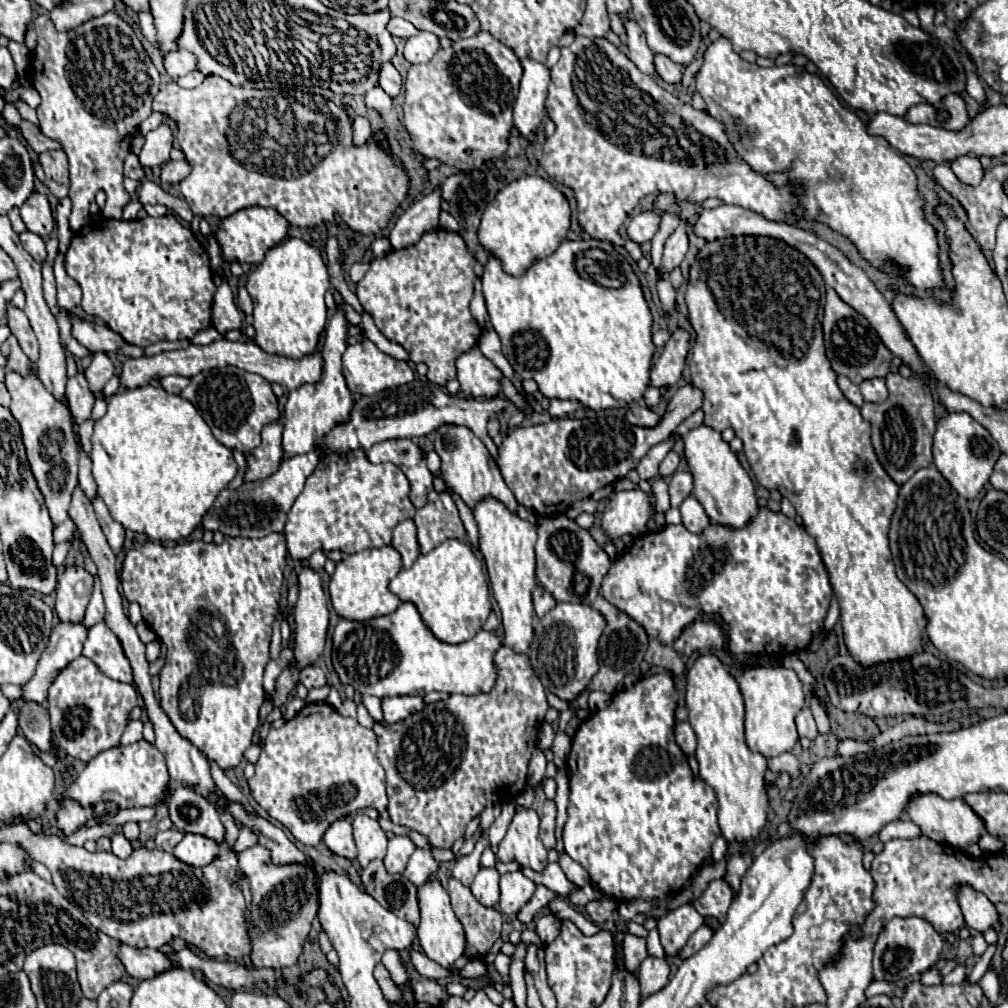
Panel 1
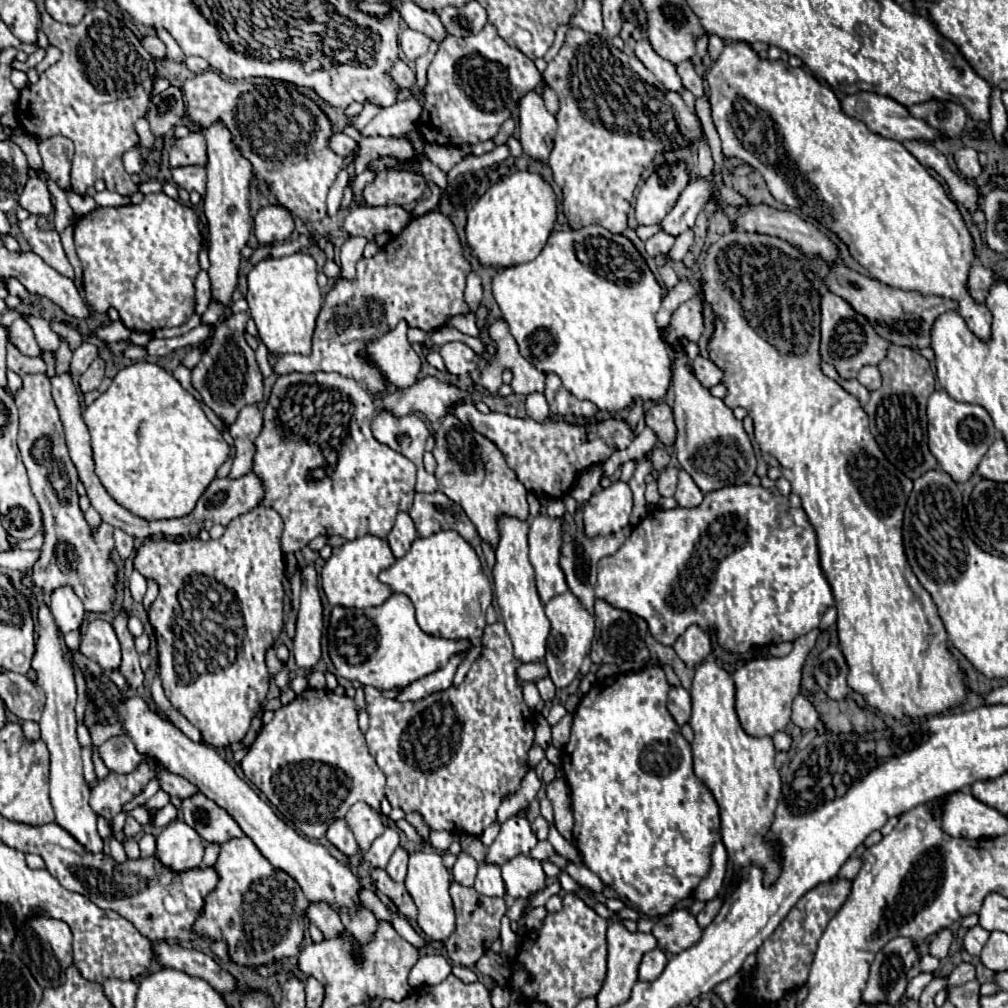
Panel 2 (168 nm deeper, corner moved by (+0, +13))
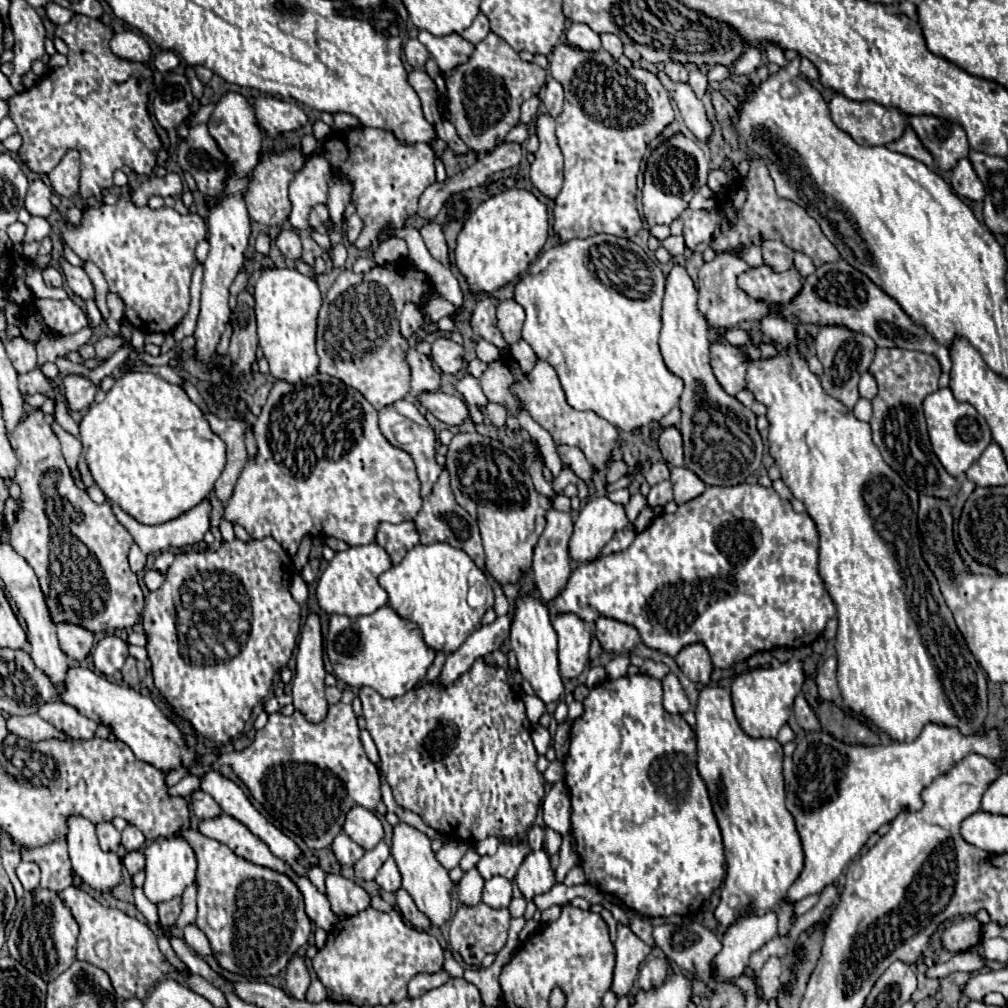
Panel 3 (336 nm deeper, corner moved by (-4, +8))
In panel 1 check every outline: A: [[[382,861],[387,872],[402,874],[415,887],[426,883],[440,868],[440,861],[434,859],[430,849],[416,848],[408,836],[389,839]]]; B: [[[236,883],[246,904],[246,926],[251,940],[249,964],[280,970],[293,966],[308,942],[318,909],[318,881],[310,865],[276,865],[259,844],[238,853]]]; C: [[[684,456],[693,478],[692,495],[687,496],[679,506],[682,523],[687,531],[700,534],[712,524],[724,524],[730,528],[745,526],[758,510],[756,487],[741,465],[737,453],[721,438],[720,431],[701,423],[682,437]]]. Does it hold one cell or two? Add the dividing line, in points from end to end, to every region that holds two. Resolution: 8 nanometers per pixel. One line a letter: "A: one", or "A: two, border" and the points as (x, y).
A: two, border (416, 848), (407, 860), (402, 873)
B: one
C: two, border (692, 494), (700, 503), (710, 522)

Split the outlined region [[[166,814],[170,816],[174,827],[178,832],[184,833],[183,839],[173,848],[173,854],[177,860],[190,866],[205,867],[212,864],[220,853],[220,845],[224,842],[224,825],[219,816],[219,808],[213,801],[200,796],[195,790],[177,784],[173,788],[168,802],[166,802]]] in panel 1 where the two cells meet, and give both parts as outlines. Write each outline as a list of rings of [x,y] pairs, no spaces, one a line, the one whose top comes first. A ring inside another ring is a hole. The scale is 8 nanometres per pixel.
[[[177,784],[165,808],[169,808],[166,814],[178,832],[200,834],[215,840],[218,845],[224,842],[225,831],[218,813],[219,808],[195,790]]]
[[[184,833],[183,839],[170,852],[183,864],[196,867],[212,864],[218,853],[220,853],[220,845],[216,844],[215,840],[200,834],[188,833]]]

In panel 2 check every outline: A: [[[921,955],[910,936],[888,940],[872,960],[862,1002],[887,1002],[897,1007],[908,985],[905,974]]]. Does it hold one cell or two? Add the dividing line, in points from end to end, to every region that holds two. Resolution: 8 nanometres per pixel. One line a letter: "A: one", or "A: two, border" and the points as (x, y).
A: one

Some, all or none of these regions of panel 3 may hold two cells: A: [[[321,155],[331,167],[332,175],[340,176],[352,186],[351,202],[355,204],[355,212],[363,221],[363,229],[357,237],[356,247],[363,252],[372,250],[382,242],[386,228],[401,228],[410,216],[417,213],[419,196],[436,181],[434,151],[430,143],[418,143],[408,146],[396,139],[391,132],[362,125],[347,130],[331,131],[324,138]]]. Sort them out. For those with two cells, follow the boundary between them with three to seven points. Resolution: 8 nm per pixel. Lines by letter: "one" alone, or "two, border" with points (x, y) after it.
A: one

